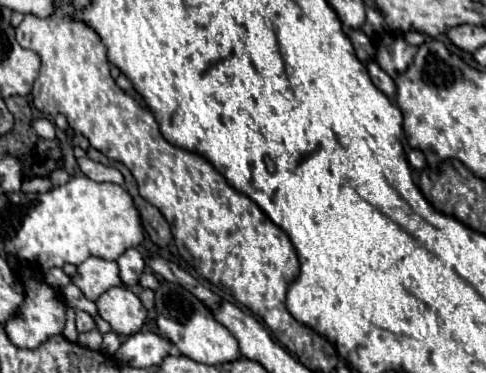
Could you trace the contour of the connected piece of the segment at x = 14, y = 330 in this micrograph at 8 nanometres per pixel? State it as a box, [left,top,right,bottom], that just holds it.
[5,280,65,350]

